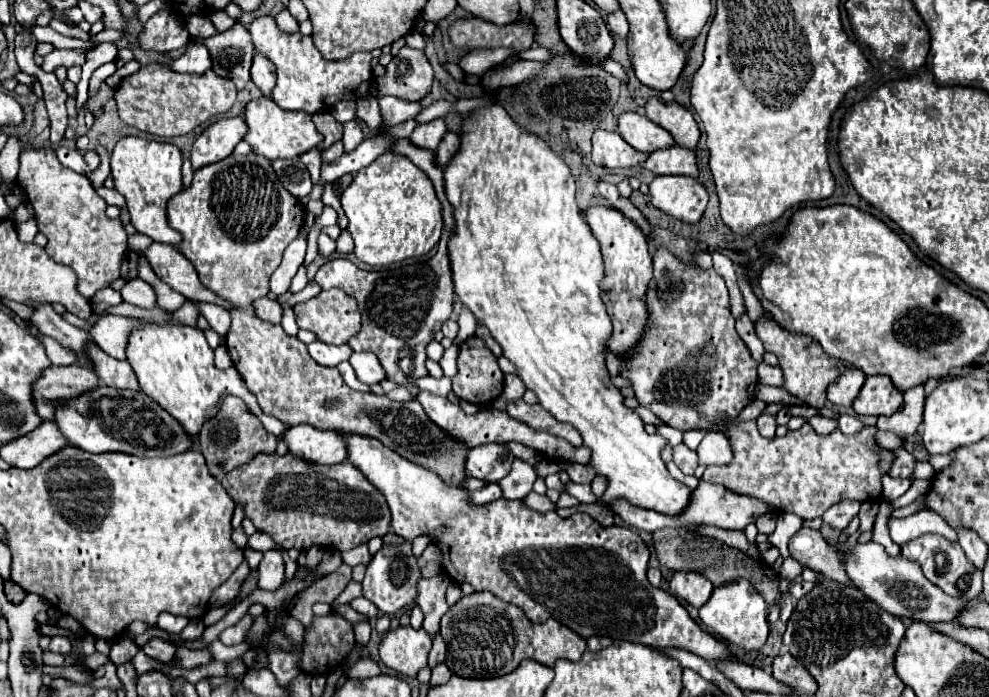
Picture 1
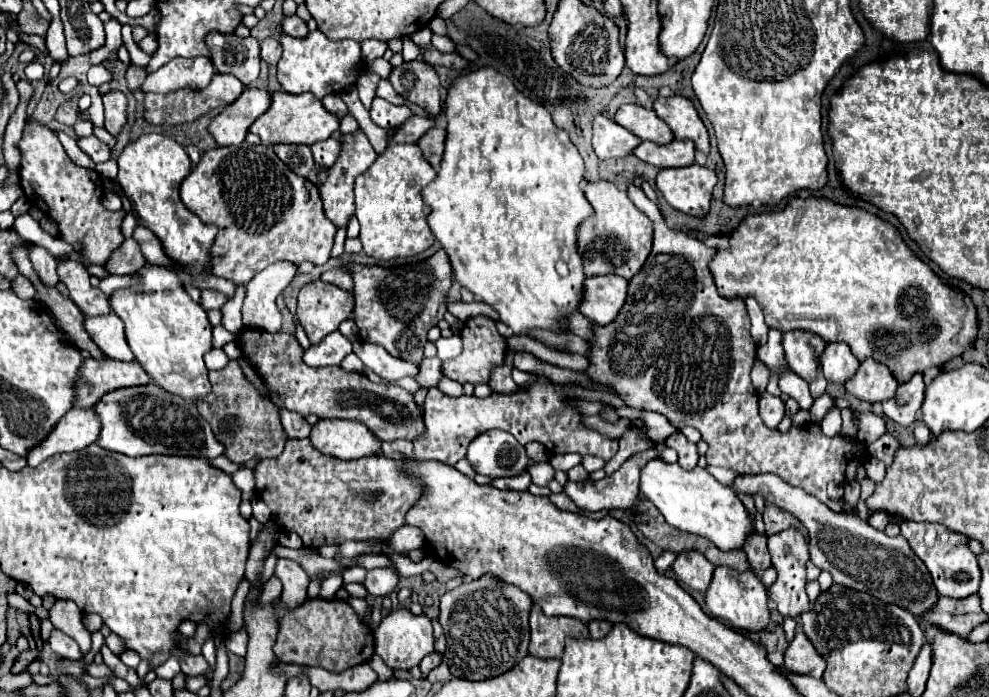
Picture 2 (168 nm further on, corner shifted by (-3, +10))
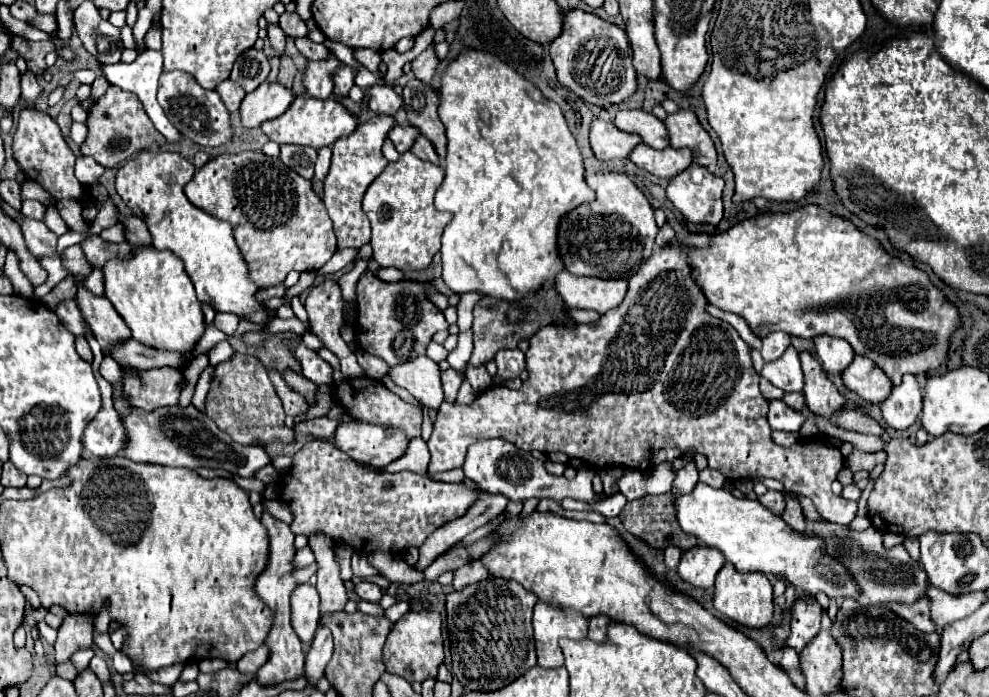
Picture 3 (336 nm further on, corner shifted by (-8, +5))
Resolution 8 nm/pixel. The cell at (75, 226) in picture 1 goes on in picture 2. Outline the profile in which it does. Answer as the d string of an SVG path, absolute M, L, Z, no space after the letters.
M28 120L22 138L18 142L18 150L22 156L20 184L26 190L26 198L58 224L60 238L64 242L68 244L82 242L84 246L82 256L88 258L92 264L106 262L108 256L114 252L114 248L118 248L124 240L120 232L124 210L110 212L100 204L104 192L102 178L94 170L76 166L64 152L56 132L52 132L44 124Z

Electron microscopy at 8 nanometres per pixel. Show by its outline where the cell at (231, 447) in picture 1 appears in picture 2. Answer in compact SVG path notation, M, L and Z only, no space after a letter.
M230 360L222 370L208 372L212 392L196 398L198 412L210 422L214 434L226 444L226 458L244 464L252 458L274 458L284 450L288 434L280 424L278 408L246 378L238 360Z

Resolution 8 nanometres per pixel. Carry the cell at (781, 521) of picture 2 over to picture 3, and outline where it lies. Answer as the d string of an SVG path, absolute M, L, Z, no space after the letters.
M767 491L765 495L761 495L759 497L759 501L767 507L767 509L771 509L775 515L783 515L783 509L785 509L785 495L781 493L781 491Z

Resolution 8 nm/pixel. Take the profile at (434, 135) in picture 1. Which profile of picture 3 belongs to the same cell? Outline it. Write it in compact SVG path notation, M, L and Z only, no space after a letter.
M395 125L395 127L389 131L389 139L395 143L395 149L397 149L399 153L405 153L405 151L415 143L417 137L419 137L419 129L415 129L413 125L409 125L409 127Z

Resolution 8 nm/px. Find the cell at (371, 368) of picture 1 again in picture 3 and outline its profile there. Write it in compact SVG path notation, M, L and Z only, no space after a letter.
M421 355L415 361L395 365L387 373L391 381L399 387L405 387L421 405L437 409L443 401L443 389L439 379L439 365L429 357Z

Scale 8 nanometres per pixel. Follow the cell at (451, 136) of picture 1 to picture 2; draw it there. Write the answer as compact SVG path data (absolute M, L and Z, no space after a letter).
M430 128L416 144L420 146L424 158L432 164L432 168L440 168L440 160L444 154L444 142L446 142L446 130L442 128Z

